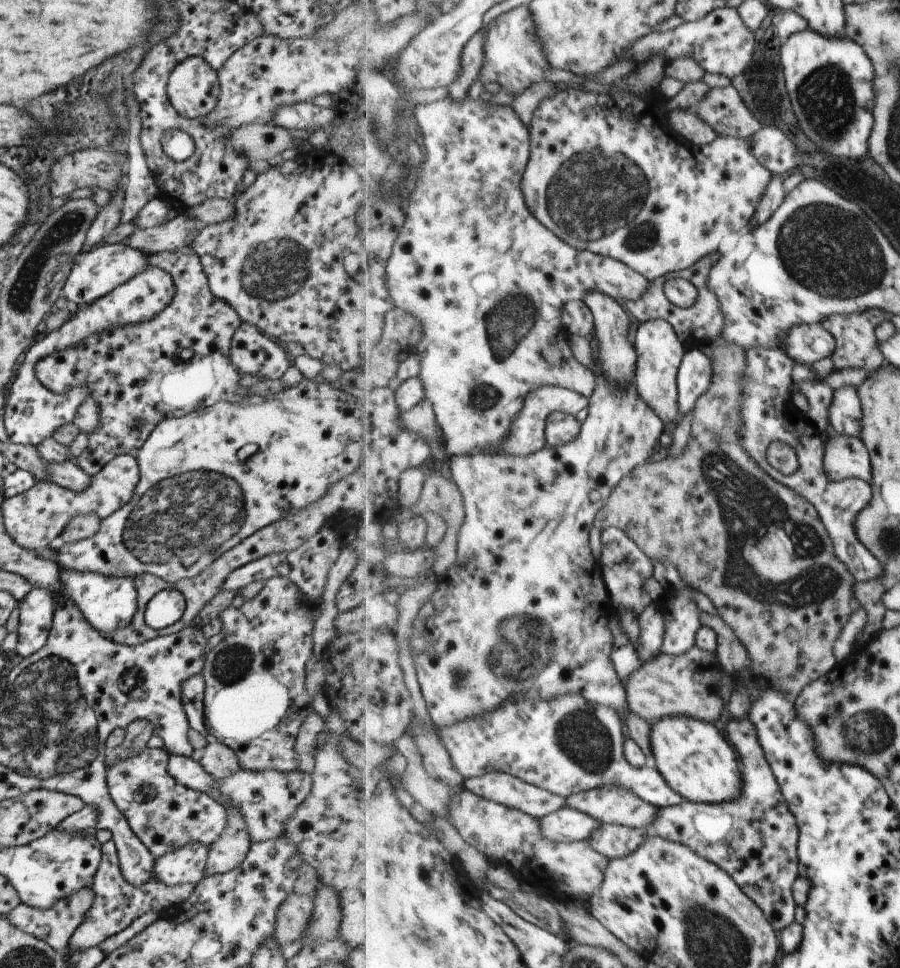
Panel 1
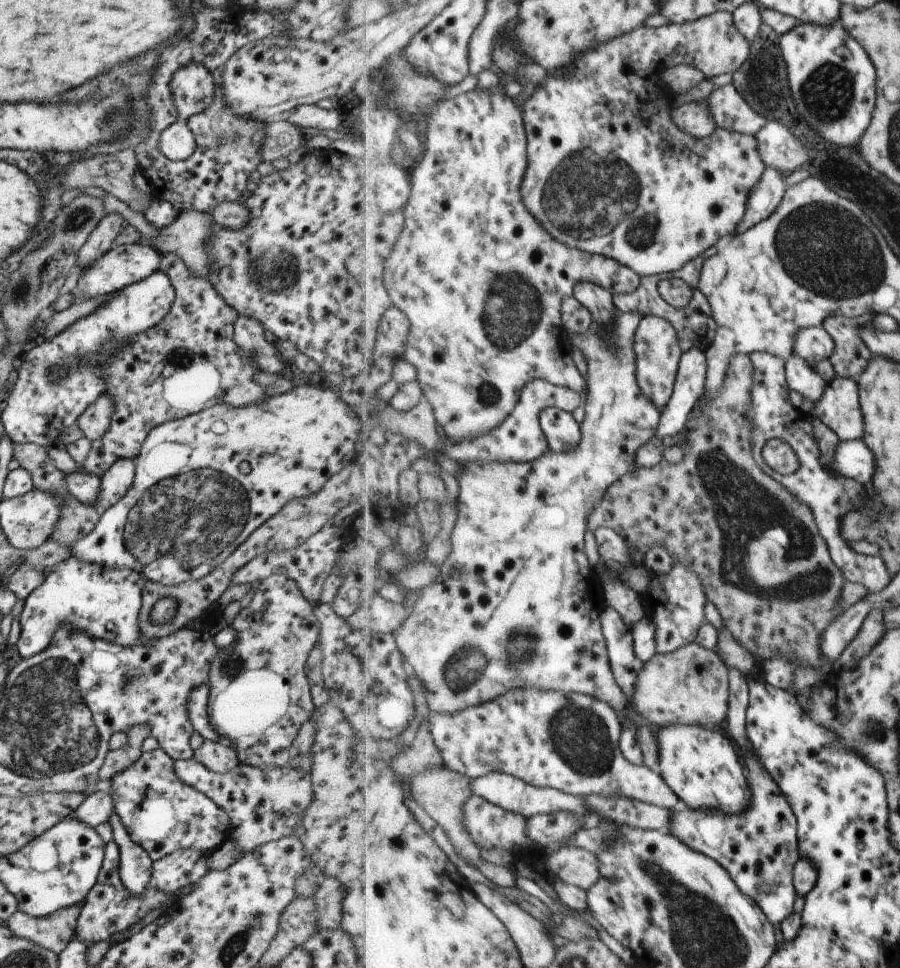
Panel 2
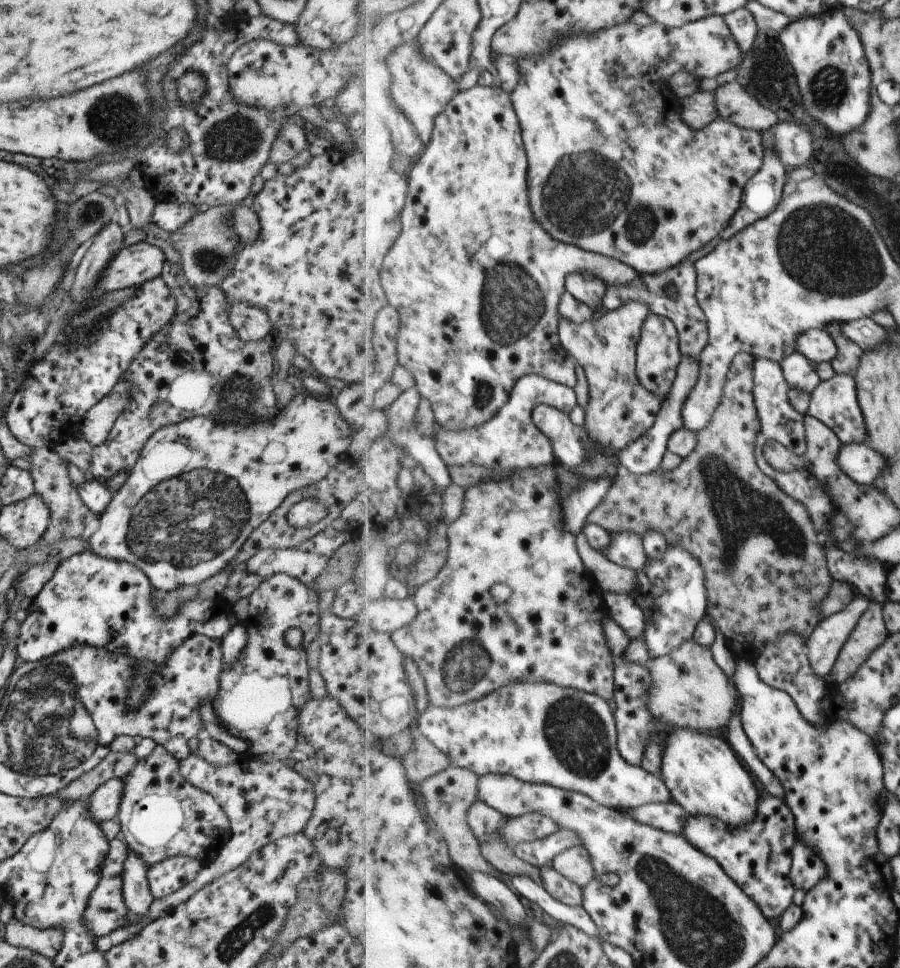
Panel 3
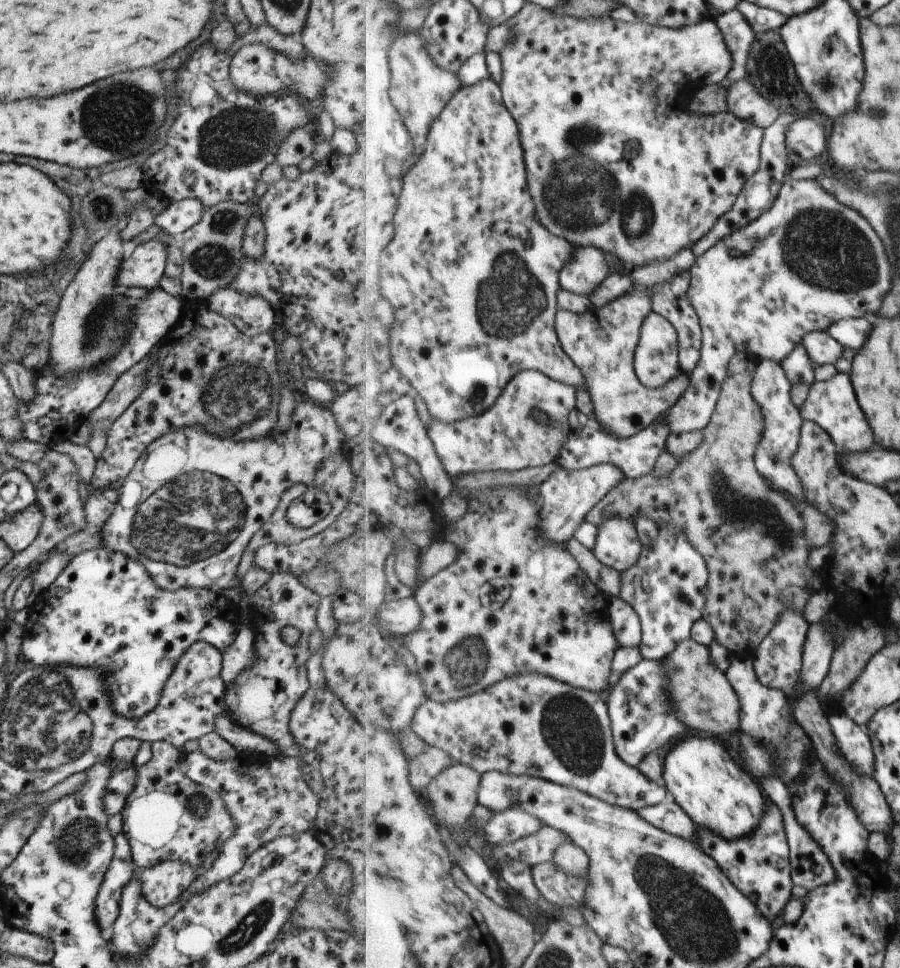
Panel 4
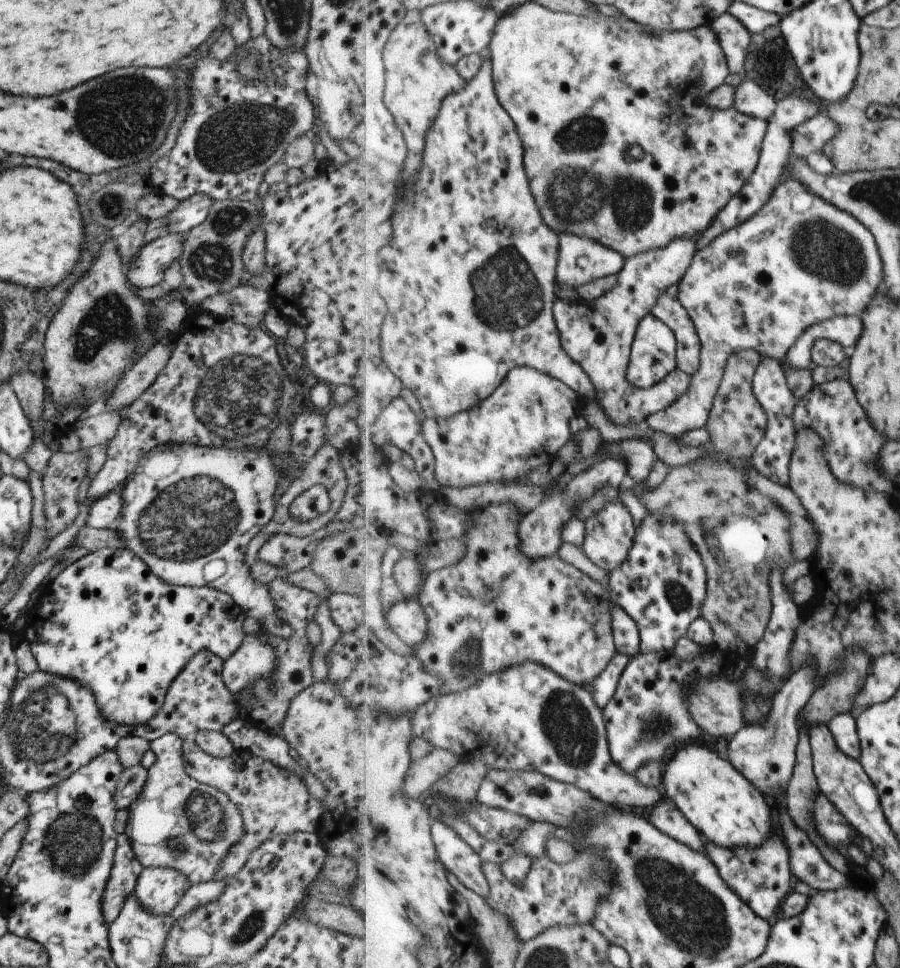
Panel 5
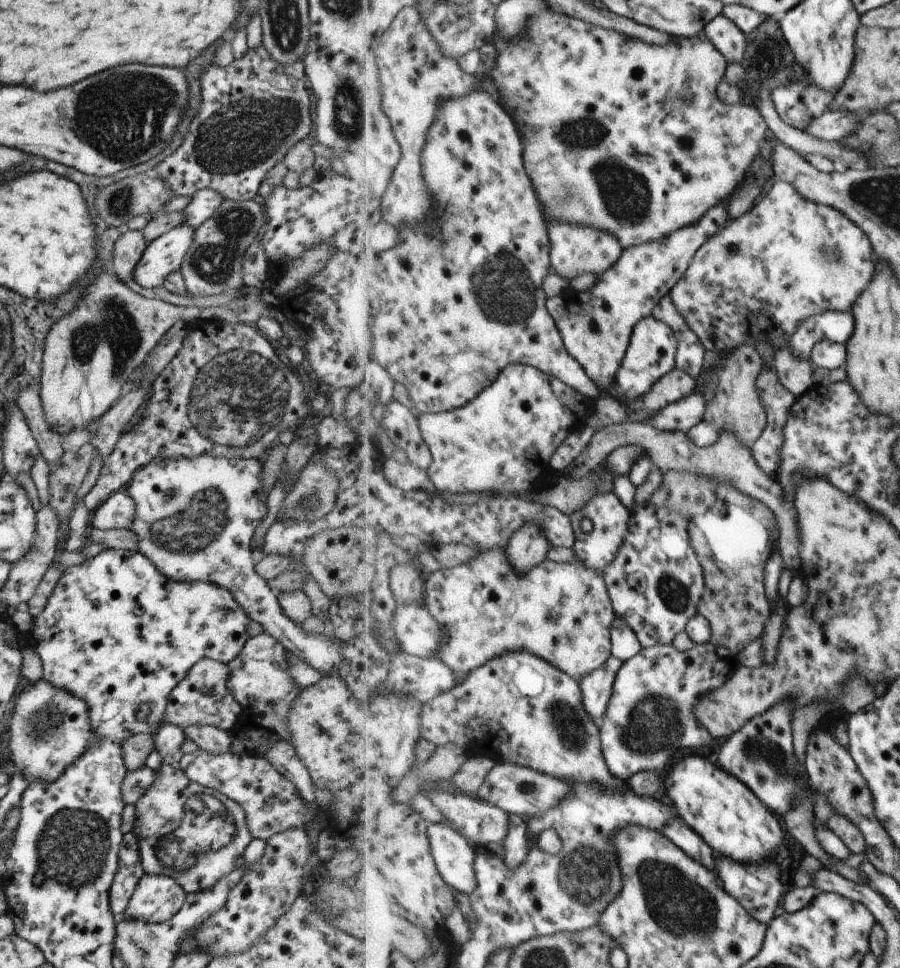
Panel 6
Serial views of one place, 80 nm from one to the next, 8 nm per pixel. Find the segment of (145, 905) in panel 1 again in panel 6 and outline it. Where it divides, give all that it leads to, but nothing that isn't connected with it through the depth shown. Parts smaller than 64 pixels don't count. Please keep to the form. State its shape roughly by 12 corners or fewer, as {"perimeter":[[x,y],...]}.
{"perimeter":[[123,833],[109,910],[122,917],[144,874],[137,836]]}

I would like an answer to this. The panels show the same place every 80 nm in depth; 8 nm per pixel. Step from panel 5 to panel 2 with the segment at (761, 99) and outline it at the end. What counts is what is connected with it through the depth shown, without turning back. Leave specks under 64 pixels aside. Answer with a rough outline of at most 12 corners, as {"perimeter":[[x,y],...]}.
{"perimeter":[[733,83],[707,99],[719,128],[756,136],[769,124]]}

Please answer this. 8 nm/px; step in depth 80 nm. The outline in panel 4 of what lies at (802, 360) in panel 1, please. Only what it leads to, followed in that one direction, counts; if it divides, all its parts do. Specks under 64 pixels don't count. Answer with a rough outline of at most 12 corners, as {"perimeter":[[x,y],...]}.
{"perimeter":[[827,331],[802,342],[815,366],[836,365],[845,347]]}

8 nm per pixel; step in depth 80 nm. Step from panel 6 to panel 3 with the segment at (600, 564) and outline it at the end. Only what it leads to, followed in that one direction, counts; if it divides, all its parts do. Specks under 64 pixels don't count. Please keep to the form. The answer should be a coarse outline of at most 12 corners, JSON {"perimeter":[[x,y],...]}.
{"perimeter":[[613,533],[603,554],[621,567],[636,571],[649,558],[641,536]]}

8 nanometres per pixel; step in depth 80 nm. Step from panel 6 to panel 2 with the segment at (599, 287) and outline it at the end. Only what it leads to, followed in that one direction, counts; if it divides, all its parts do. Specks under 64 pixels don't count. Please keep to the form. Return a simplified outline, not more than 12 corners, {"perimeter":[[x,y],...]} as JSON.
{"perimeter":[[641,312],[575,452],[462,464],[453,552],[393,633],[428,708],[511,688],[619,714],[589,516],[660,409]]}

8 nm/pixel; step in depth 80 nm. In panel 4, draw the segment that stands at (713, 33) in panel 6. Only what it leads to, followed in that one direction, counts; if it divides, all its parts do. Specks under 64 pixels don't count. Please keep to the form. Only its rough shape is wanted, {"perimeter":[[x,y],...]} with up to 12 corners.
{"perimeter":[[737,9],[716,23],[733,54],[733,82],[745,79],[757,33]]}

